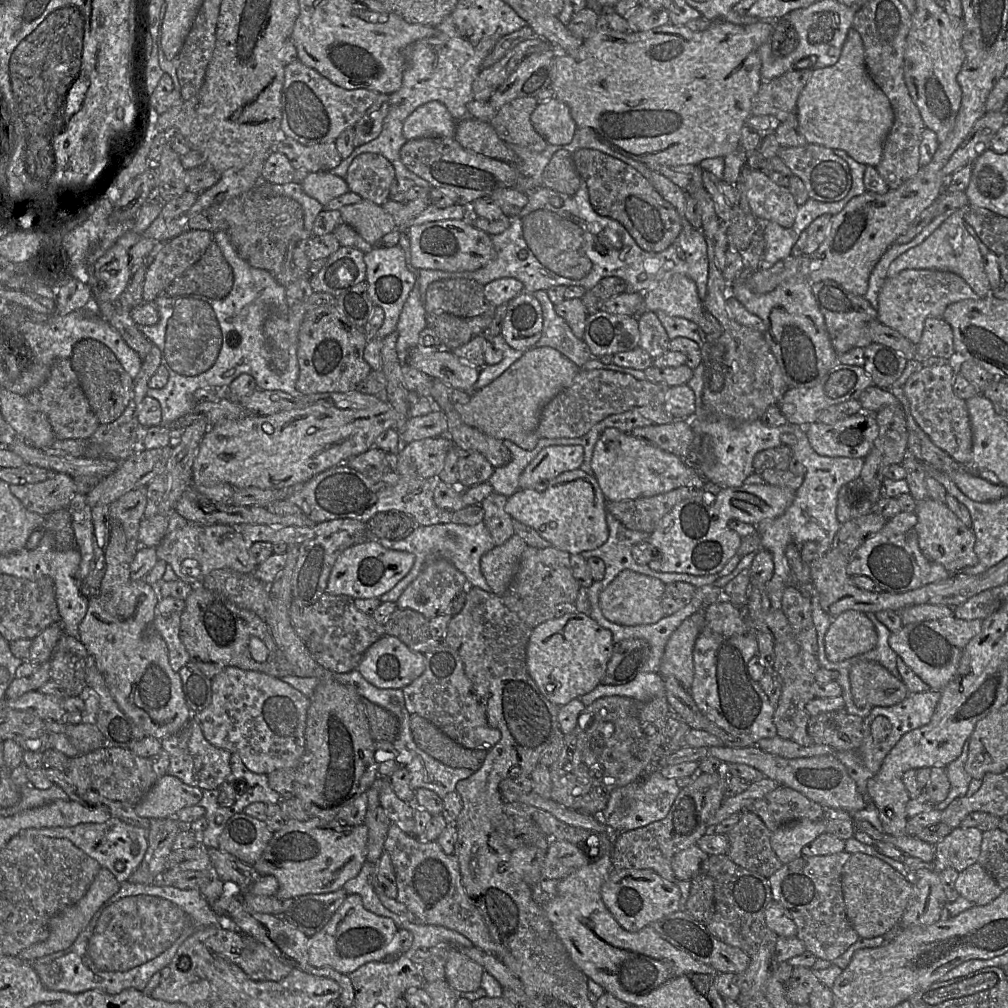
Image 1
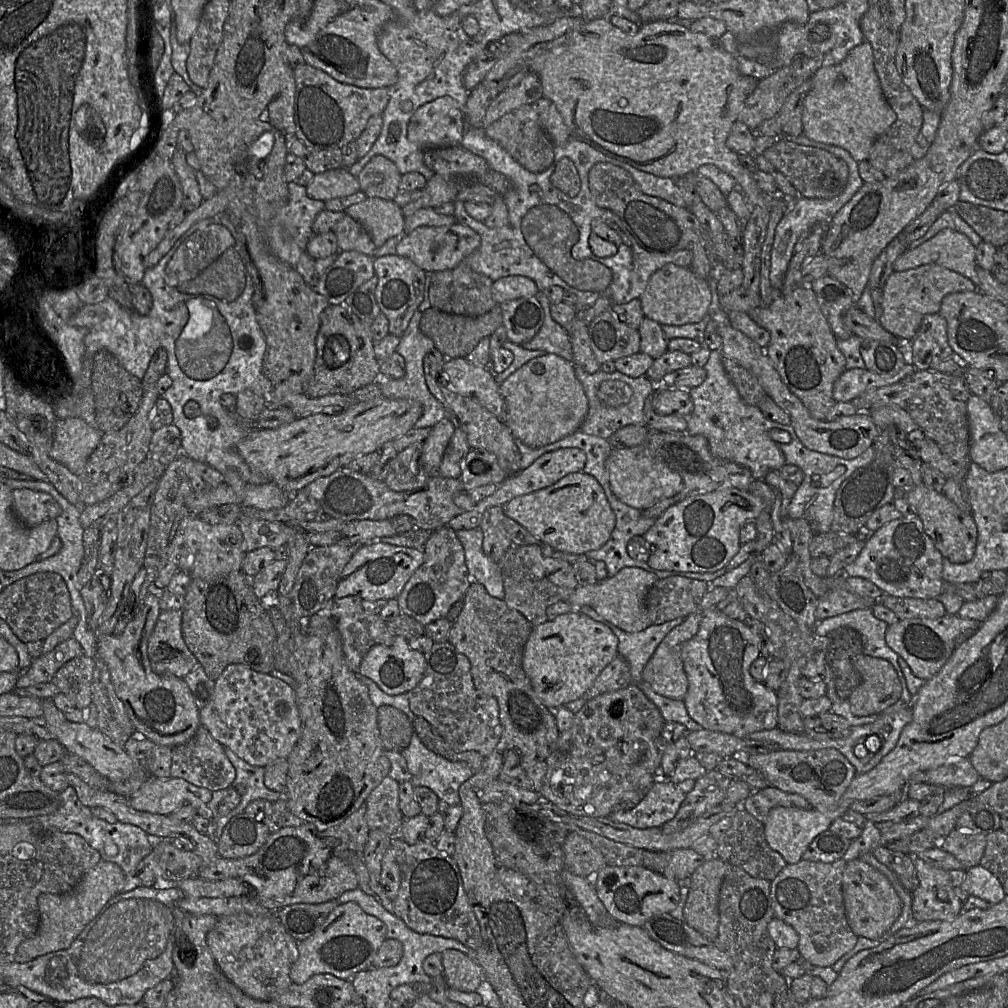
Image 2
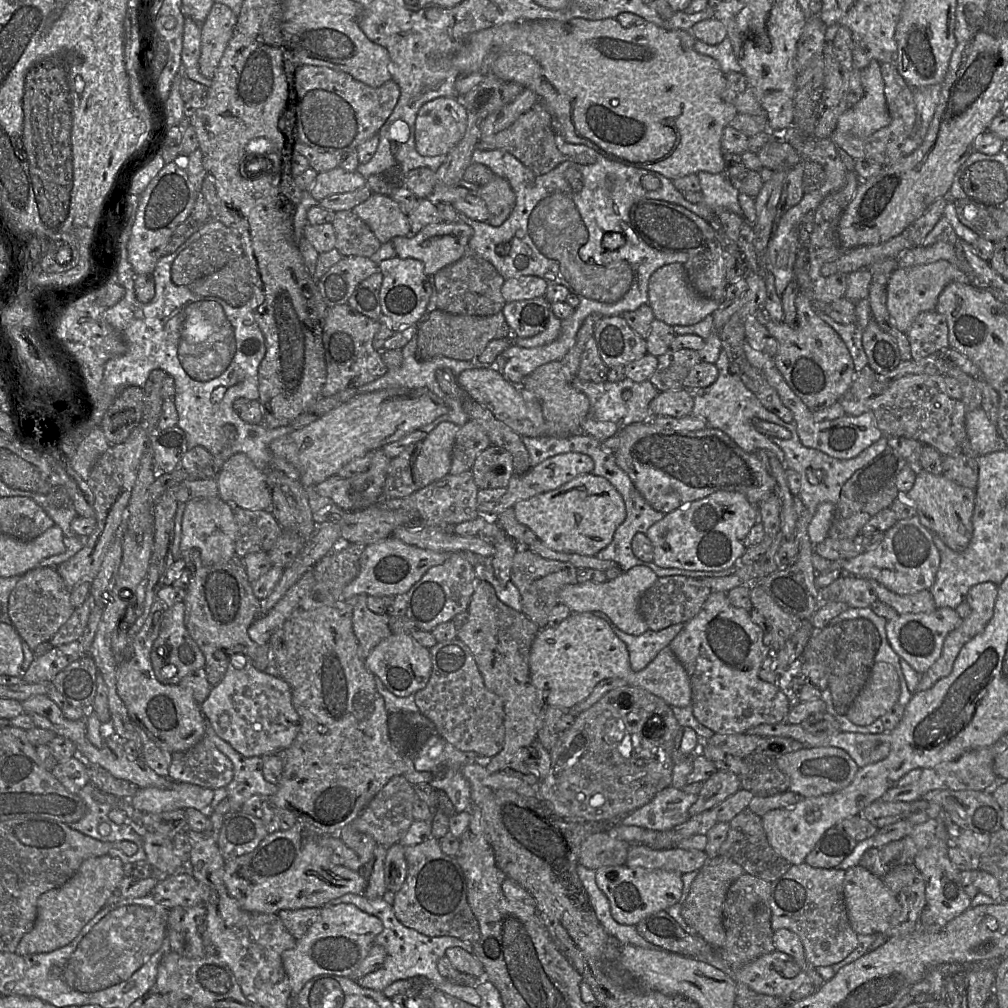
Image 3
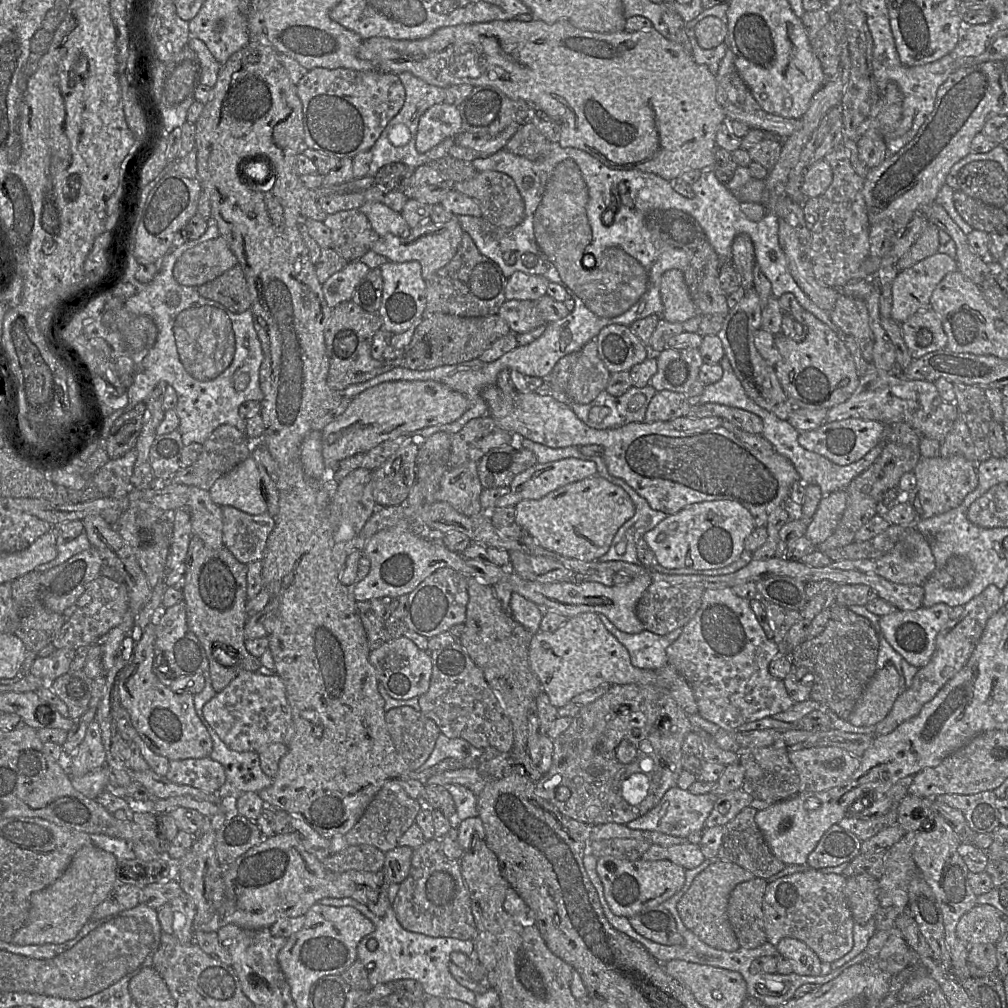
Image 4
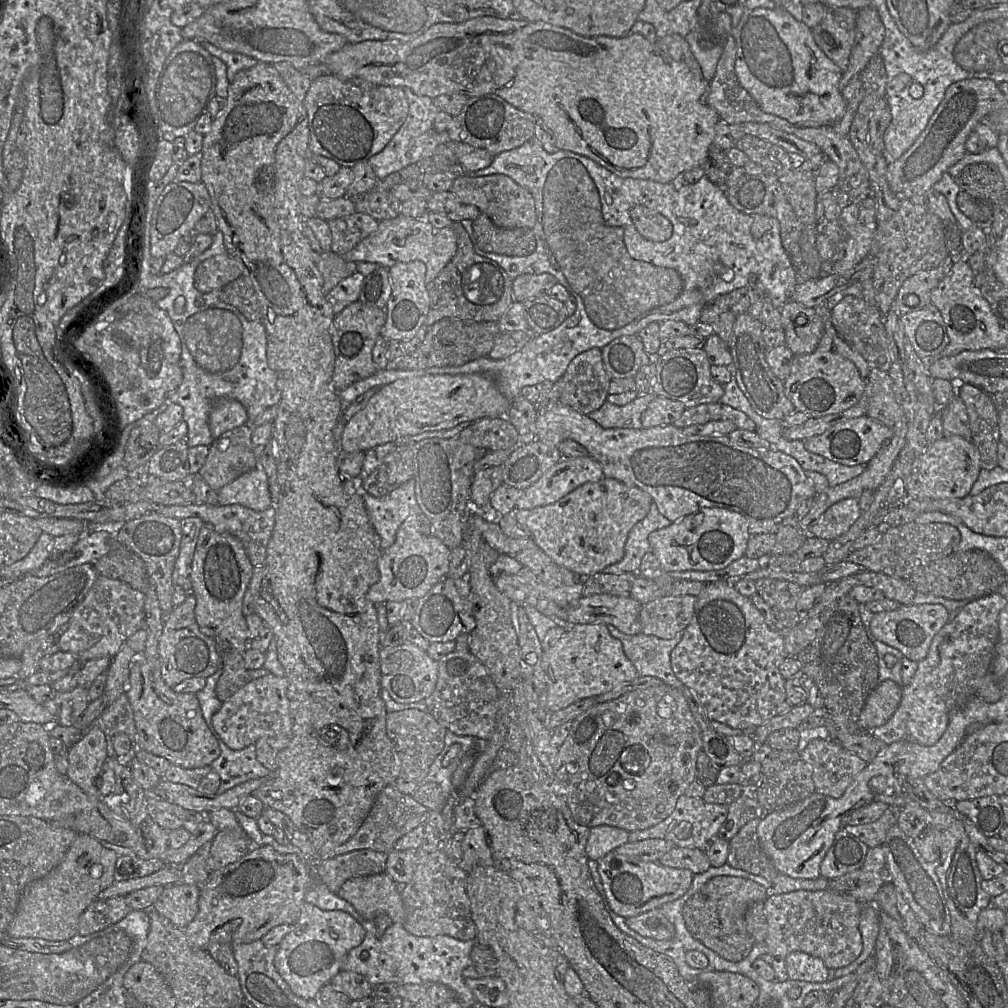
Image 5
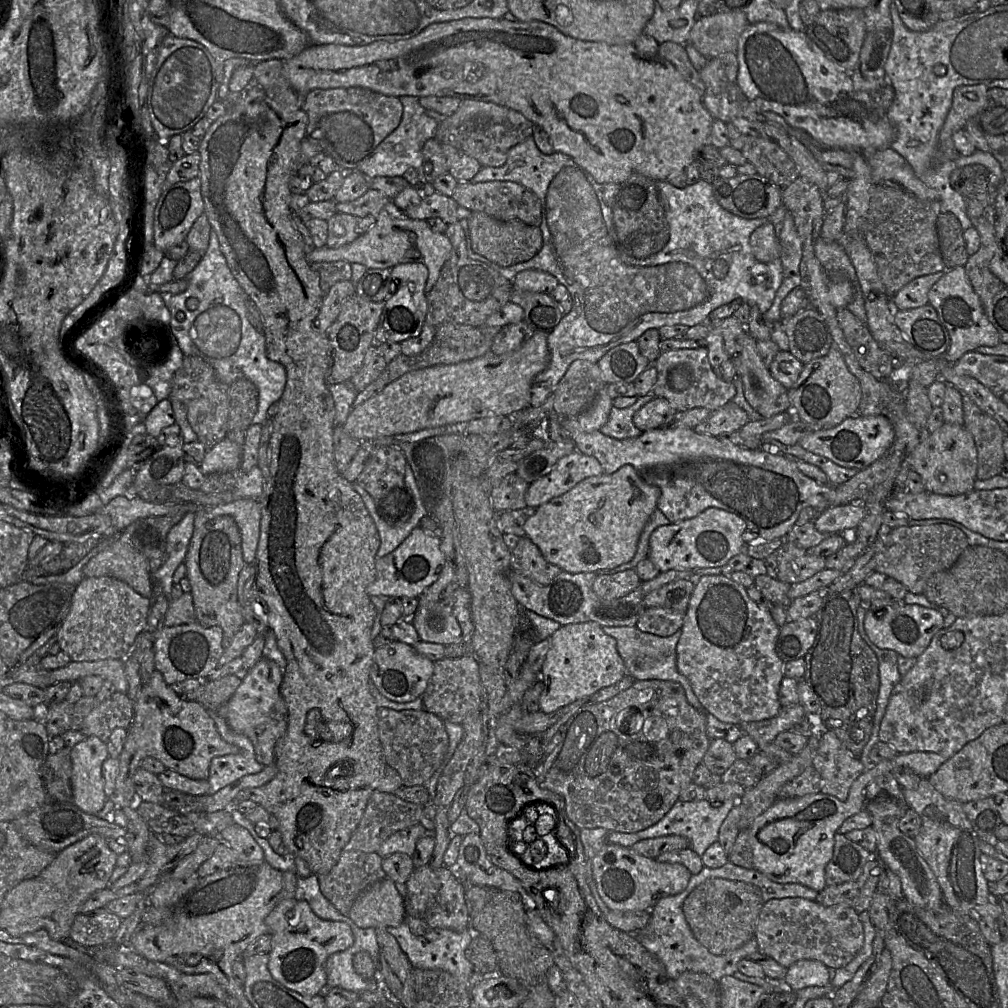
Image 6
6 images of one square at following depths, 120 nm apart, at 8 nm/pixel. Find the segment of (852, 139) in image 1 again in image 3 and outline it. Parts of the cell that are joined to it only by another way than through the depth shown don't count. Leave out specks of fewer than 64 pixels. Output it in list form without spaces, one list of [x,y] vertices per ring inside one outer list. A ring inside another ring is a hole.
[[[872,60],[861,70],[861,83],[864,88],[862,98],[839,117],[830,138],[834,138],[836,132],[865,138],[890,123],[885,83],[879,61]]]

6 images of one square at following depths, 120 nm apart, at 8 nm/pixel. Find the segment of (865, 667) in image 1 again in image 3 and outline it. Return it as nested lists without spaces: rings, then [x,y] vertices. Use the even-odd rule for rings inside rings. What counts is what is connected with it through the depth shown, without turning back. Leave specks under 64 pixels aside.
[[[875,662],[868,681],[846,715],[857,725],[869,725],[895,705],[900,693],[895,667],[887,662]]]

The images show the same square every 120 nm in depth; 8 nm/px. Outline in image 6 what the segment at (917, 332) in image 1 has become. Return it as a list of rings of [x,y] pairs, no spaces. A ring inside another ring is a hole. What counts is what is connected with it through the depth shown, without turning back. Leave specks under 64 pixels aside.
[[[945,271],[913,279],[902,287],[891,299],[893,310],[909,310],[928,303],[928,292]]]

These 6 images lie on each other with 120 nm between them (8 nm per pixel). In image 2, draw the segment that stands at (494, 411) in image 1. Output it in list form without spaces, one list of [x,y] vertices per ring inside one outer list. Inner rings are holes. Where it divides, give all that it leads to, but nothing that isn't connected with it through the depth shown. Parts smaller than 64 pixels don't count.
[[[545,353],[533,358],[500,382],[505,400],[505,420],[515,440],[539,448],[580,430],[588,413],[588,398],[575,375],[575,365],[565,358]]]

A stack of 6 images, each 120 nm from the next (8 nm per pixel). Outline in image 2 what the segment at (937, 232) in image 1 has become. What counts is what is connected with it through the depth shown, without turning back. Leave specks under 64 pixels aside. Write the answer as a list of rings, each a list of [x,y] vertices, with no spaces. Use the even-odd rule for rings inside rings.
[[[945,228],[921,245],[907,249],[895,260],[893,267],[895,271],[903,271],[925,264],[937,264],[962,274],[978,286],[980,280],[976,270],[975,252],[976,246],[965,234],[955,229]]]

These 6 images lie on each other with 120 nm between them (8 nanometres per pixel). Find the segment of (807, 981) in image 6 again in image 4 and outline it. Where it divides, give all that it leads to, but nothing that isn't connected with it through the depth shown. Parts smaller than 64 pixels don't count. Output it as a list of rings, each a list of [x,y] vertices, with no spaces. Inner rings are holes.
[[[785,937],[776,948],[781,956],[790,960],[794,973],[802,976],[822,975],[822,962],[803,941]]]

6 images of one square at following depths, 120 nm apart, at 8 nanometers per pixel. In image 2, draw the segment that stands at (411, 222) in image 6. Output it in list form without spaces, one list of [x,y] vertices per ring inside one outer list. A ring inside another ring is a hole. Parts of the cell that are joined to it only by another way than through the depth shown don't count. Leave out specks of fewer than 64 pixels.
[[[454,223],[449,226],[421,226],[408,234],[403,234],[396,247],[396,254],[407,258],[425,272],[450,270],[460,264],[480,245],[480,236],[470,227]]]

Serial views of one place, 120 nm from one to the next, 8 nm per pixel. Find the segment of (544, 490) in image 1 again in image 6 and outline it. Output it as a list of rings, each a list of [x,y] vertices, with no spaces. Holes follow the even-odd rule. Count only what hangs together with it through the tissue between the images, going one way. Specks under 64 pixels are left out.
[[[624,465],[612,474],[603,473],[598,476],[588,477],[579,482],[574,488],[565,494],[553,498],[550,501],[540,505],[536,508],[536,512],[528,518],[524,524],[525,536],[539,548],[543,557],[551,564],[557,565],[563,571],[569,573],[593,572],[601,569],[613,569],[617,566],[629,562],[635,555],[637,545],[641,532],[648,522],[650,516],[657,508],[657,501],[660,497],[661,491],[658,487],[645,483],[637,474],[634,467],[631,465]]]

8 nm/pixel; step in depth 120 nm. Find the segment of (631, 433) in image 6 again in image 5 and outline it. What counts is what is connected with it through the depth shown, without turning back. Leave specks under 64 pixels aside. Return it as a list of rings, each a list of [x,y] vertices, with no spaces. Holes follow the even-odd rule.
[[[654,392],[638,394],[626,405],[615,405],[605,401],[589,417],[603,428],[642,428],[641,416],[656,397]]]

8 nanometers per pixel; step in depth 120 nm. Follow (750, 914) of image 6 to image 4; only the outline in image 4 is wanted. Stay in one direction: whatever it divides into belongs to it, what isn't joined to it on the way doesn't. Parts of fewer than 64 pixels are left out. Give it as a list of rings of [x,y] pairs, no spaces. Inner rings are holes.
[[[717,859],[711,863],[694,878],[688,891],[677,904],[685,927],[711,947],[725,951],[738,950],[740,945],[728,919],[728,899],[737,884],[754,877],[752,872],[730,861]]]

